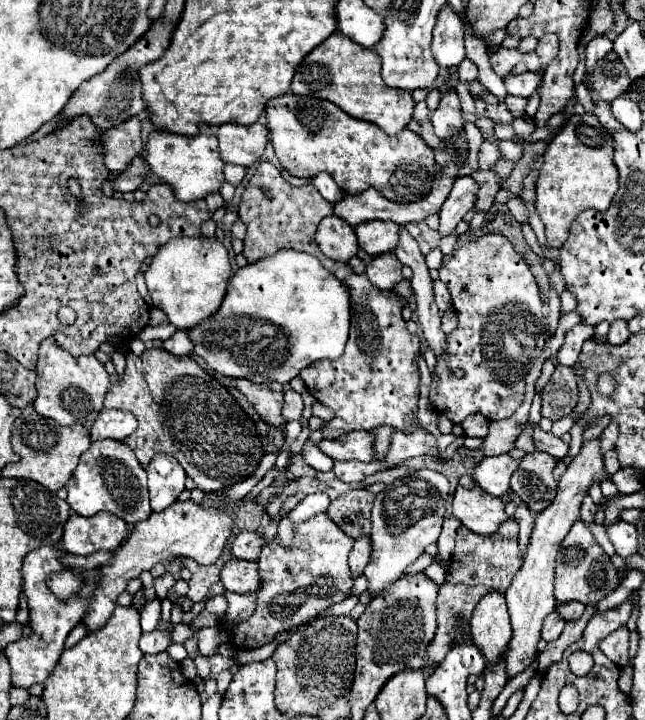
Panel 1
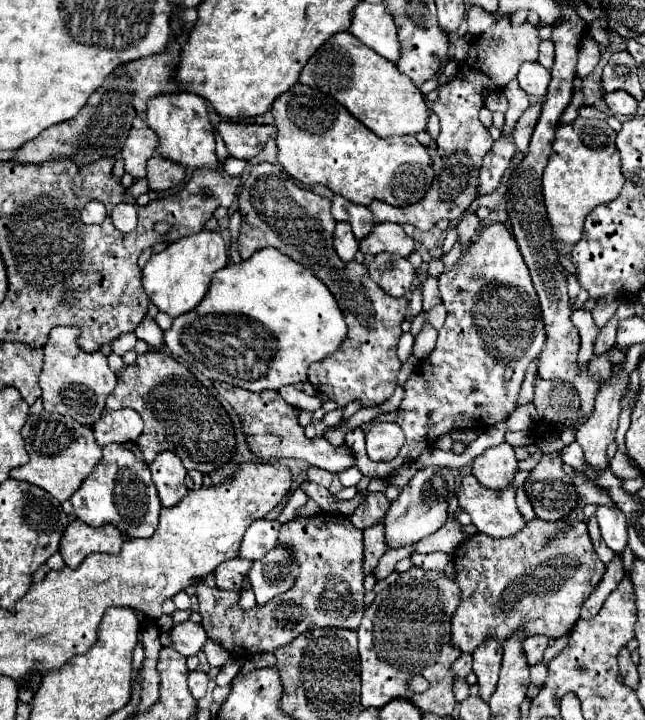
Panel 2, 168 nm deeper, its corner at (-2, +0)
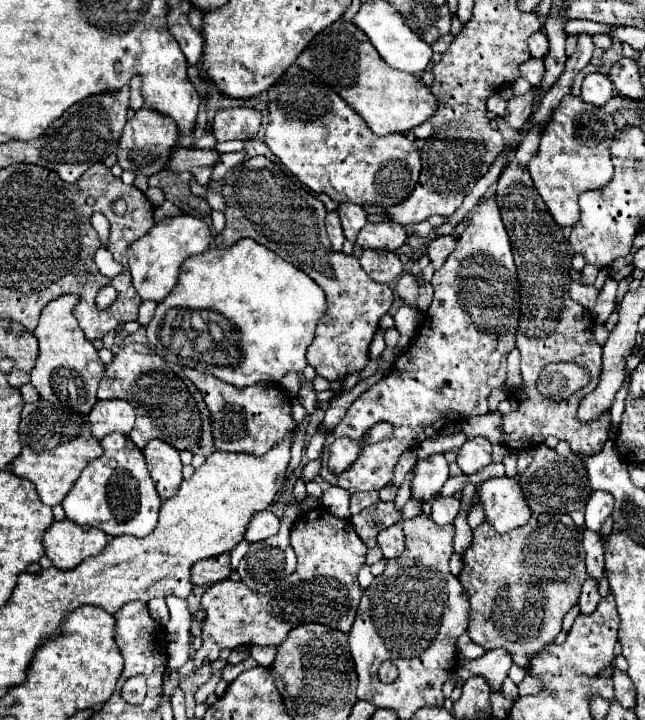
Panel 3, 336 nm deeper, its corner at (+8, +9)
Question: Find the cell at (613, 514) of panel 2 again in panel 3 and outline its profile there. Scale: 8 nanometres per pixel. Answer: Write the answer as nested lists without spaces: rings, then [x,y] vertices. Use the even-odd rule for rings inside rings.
[[[592,492],[590,500],[586,502],[586,528],[592,532],[600,532],[606,518],[612,514],[614,498],[608,492]]]

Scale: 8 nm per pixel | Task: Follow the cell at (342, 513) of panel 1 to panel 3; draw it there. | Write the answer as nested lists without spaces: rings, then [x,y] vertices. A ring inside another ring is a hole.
[[[376,490],[374,492],[358,492],[350,498],[350,514],[354,516],[354,514],[362,512],[364,508],[368,508],[374,502],[378,502],[378,492]]]

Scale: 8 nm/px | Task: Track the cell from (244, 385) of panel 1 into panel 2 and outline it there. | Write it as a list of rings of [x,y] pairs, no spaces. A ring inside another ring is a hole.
[[[214,381],[214,387],[218,389],[218,393],[232,405],[232,409],[236,411],[236,415],[242,421],[242,429],[244,435],[248,439],[248,447],[250,451],[262,459],[262,461],[270,461],[270,459],[280,459],[280,457],[296,457],[296,459],[304,459],[314,467],[326,469],[330,473],[338,473],[344,471],[348,467],[354,465],[354,457],[352,453],[348,453],[348,449],[342,447],[332,447],[324,437],[314,437],[308,439],[304,435],[304,427],[298,423],[296,417],[296,407],[288,405],[278,391],[268,391],[268,393],[252,393],[246,389],[238,389],[238,387],[230,387],[224,385],[220,381]]]

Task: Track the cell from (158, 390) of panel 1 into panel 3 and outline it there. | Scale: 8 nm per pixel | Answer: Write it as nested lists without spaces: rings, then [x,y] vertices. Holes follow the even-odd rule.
[[[124,344],[114,360],[106,366],[106,376],[100,380],[98,398],[122,398],[136,410],[136,428],[130,432],[130,440],[142,450],[148,440],[160,438],[170,442],[176,450],[192,450],[200,442],[202,418],[194,396],[188,392],[182,378],[178,378],[168,364],[144,344]]]

